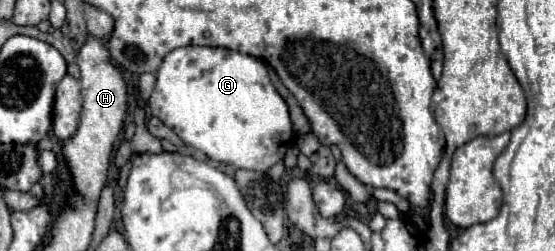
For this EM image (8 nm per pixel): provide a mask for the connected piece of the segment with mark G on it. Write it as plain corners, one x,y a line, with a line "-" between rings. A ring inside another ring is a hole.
187,46
169,52
155,76
157,82
149,98
149,110
187,146
203,152
213,162
225,162
245,170
269,170
271,166
283,162
283,156
293,142
293,124
289,108
271,84
263,60
227,48

